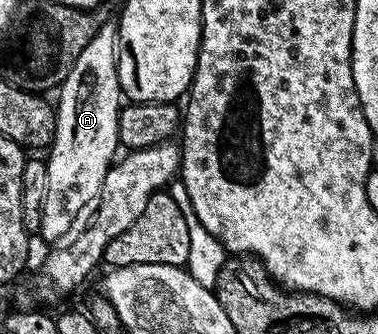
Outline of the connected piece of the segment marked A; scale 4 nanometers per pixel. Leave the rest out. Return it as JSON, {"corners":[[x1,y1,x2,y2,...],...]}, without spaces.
{"corners":[[113,20,105,21,100,31,92,35,88,47,84,47,76,63,72,63,72,71,68,71,68,79,62,81,56,96,58,101,56,100,54,139,48,149,50,157,45,158,48,171,48,195,44,195,44,207,40,219,41,236,44,235,48,240,54,241,50,243,61,242,73,230,78,216,94,204,104,183,104,175,108,175,112,162,120,153,118,113,124,104,124,94,118,78,118,26]]}

